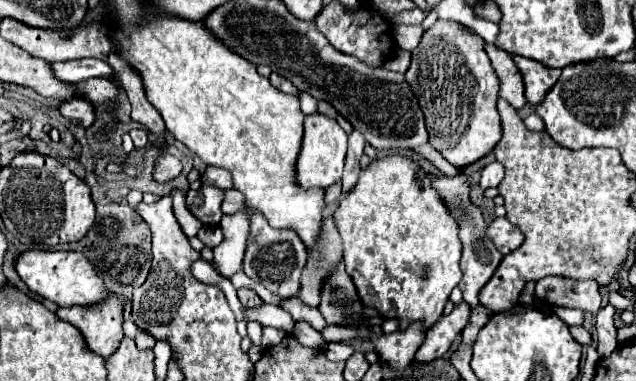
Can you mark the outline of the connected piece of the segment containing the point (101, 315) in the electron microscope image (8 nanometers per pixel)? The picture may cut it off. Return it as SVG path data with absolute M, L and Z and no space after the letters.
M108 295L104 301L94 305L72 305L72 307L58 307L56 315L80 329L86 339L86 345L96 355L104 359L110 357L116 347L120 345L122 333L122 313L124 313L124 295Z

